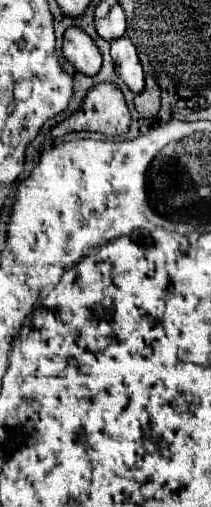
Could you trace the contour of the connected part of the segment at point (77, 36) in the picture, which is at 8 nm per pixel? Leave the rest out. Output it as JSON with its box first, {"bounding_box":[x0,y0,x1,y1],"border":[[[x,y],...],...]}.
{"bounding_box":[61,27,101,75],"border":[[[71,27],[63,35],[63,47],[61,47],[65,59],[75,67],[75,71],[83,75],[97,75],[101,69],[101,53],[93,39],[83,33],[77,27]]]}

